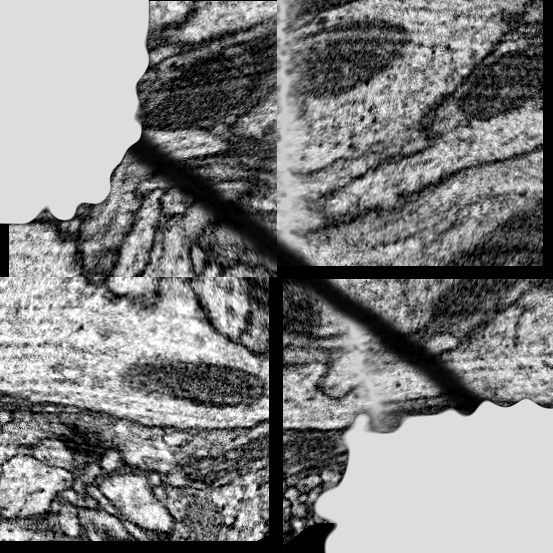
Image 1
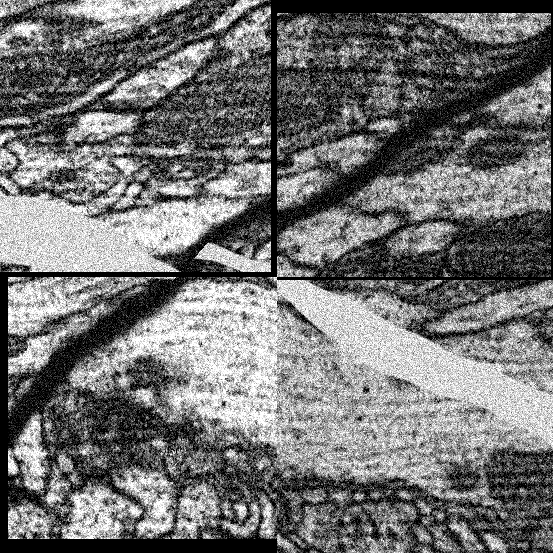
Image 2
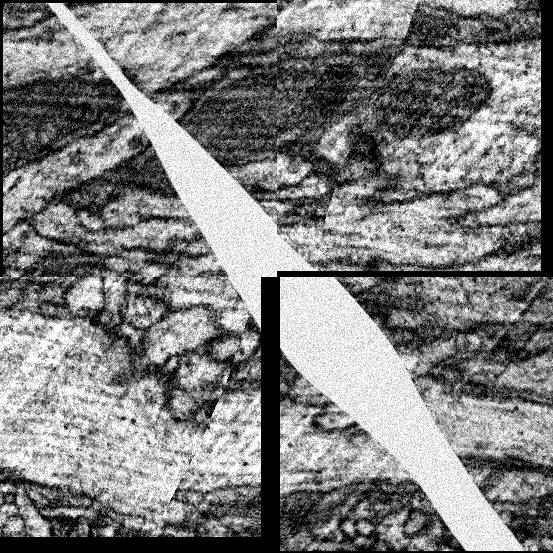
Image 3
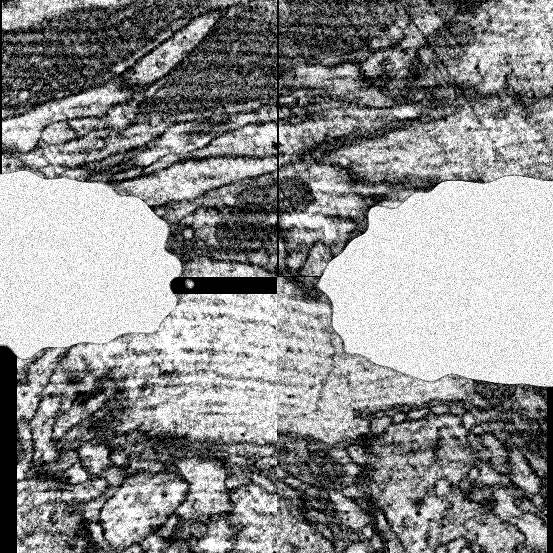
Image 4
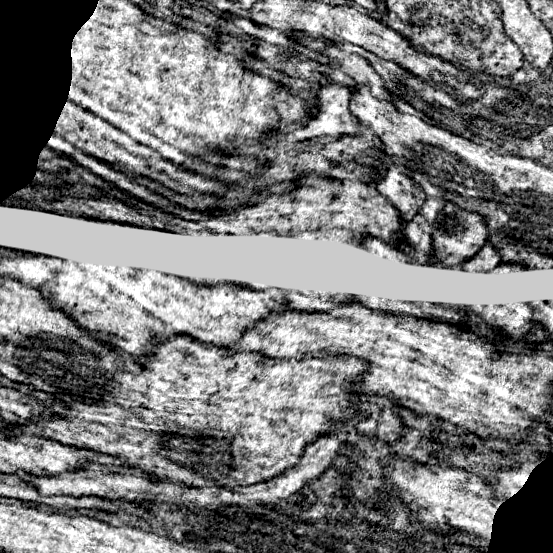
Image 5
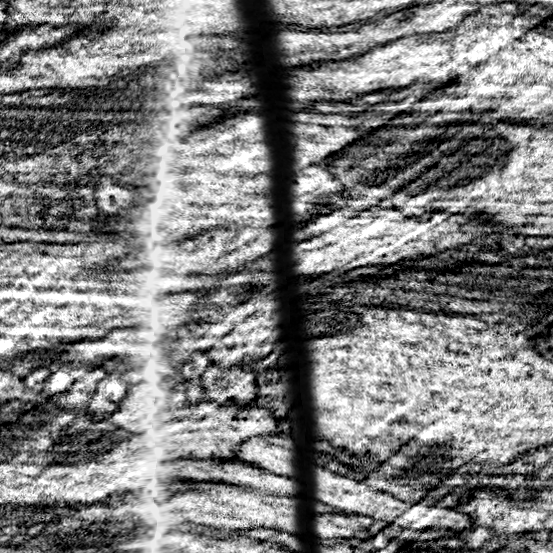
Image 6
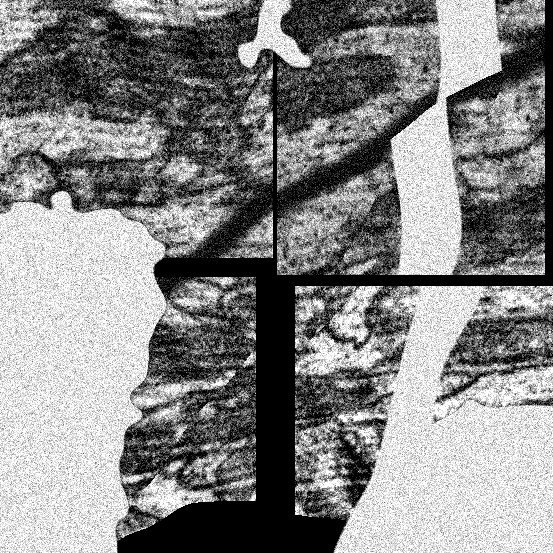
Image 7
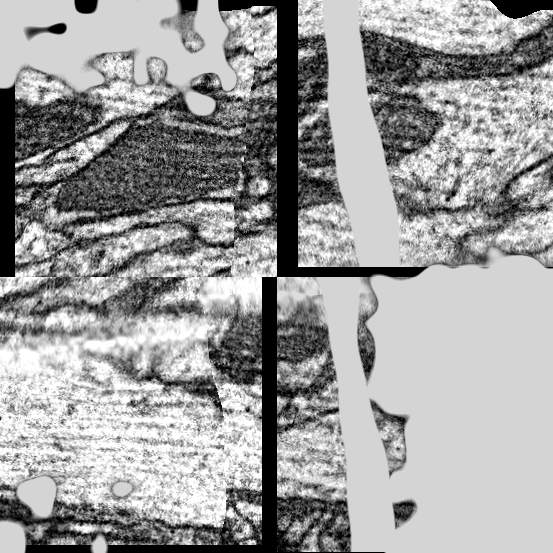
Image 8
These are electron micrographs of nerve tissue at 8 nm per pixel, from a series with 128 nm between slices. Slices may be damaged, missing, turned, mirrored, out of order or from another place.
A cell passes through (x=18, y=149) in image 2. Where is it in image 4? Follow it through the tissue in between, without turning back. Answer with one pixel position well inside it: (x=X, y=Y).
(x=121, y=118)

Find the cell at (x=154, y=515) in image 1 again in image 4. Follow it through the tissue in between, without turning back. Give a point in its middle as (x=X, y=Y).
(x=207, y=475)

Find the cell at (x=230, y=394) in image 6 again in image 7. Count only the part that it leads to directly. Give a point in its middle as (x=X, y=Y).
(x=193, y=295)

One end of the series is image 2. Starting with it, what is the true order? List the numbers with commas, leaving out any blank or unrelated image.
2, 4, 8, 3, 1, 7, 5, 6

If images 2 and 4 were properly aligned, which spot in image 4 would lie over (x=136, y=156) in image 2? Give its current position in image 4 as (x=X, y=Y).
(x=167, y=115)

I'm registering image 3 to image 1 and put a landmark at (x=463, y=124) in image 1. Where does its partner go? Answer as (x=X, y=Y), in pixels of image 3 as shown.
(x=534, y=181)

